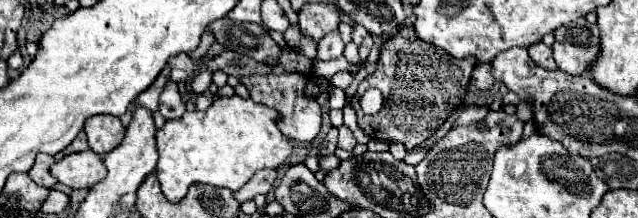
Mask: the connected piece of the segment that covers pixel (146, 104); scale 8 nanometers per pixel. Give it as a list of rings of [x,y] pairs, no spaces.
[[[162,70],[160,78],[156,78],[156,82],[152,82],[152,86],[148,90],[144,90],[144,94],[140,94],[140,98],[136,98],[136,106],[156,112],[158,110],[158,96],[164,90],[166,82],[168,82],[168,70]]]

